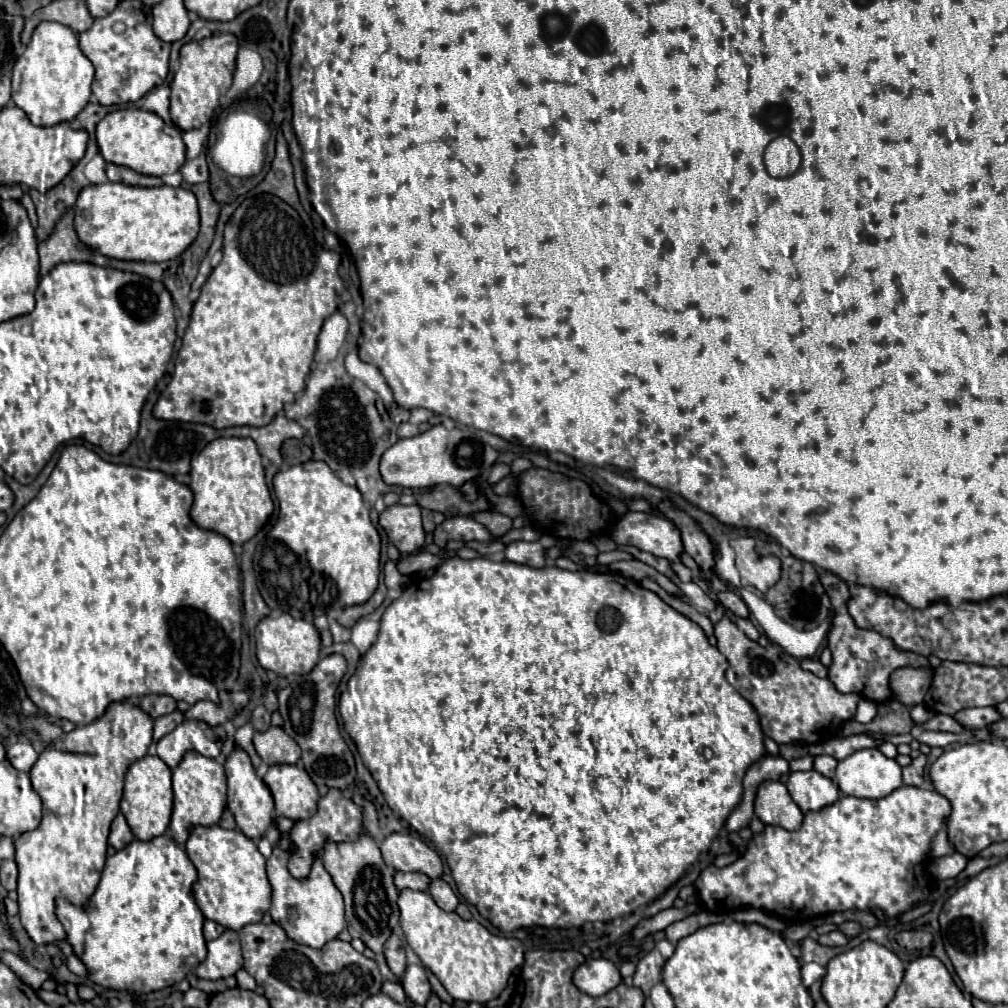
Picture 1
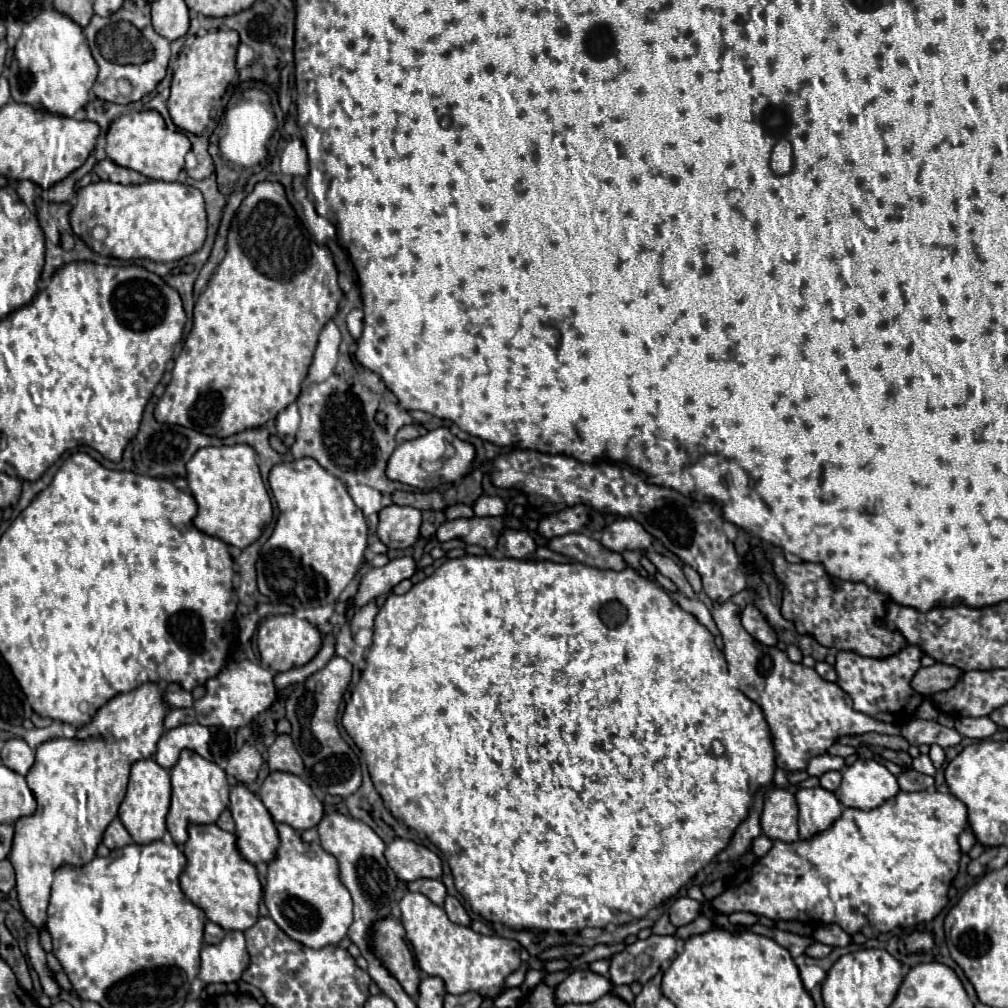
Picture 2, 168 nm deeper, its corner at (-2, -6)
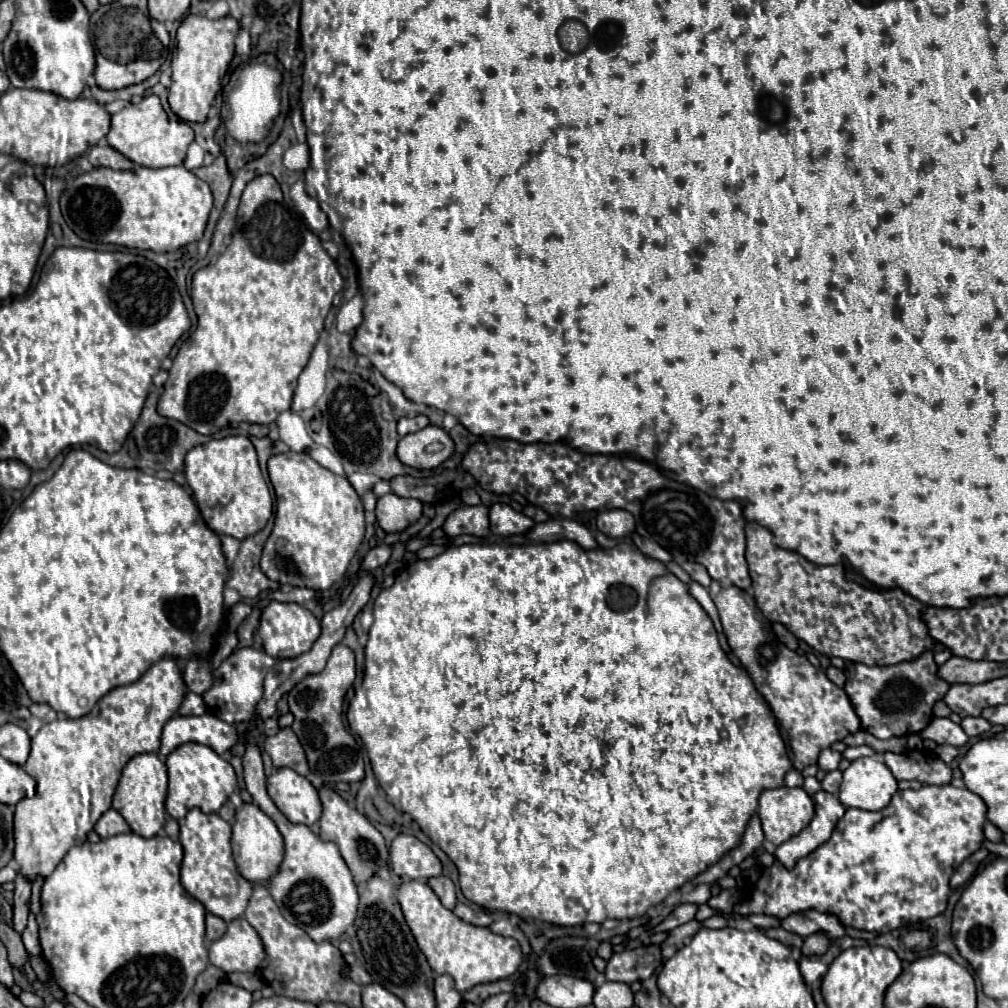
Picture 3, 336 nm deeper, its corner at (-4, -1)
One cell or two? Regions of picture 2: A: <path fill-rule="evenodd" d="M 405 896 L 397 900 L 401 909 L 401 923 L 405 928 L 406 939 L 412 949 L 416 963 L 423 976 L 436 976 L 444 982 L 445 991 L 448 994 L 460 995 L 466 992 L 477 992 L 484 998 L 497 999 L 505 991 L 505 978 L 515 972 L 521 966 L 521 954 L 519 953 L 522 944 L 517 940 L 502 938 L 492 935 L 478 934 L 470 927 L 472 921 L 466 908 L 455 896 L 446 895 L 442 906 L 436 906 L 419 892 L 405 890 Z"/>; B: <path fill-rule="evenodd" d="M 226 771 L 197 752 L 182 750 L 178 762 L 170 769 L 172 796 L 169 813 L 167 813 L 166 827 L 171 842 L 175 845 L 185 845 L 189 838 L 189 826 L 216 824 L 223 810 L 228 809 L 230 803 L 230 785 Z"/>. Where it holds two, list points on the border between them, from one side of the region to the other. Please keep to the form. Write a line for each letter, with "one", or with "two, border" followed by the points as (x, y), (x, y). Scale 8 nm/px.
A: two, border (443, 907), (449, 919), (469, 927)
B: one

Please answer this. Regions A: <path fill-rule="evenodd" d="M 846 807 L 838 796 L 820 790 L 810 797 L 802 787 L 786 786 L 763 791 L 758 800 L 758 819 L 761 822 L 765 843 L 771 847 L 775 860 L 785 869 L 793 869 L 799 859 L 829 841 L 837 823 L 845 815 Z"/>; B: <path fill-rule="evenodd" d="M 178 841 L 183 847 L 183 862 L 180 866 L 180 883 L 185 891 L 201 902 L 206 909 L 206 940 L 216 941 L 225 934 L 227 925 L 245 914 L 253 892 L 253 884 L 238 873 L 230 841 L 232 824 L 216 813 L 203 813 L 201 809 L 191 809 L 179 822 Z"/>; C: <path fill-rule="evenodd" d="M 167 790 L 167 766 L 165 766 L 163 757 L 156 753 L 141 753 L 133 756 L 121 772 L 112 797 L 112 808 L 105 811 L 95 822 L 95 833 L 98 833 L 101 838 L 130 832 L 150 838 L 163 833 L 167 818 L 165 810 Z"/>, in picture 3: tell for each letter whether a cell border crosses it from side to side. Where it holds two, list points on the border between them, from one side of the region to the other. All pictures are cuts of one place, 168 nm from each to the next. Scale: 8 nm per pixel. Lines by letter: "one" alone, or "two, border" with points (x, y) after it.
A: two, border (812, 797), (814, 802), (812, 819), (797, 834), (773, 847)
B: two, border (206, 912), (212, 912), (228, 923)
C: two, border (112, 808), (122, 816), (131, 831)

